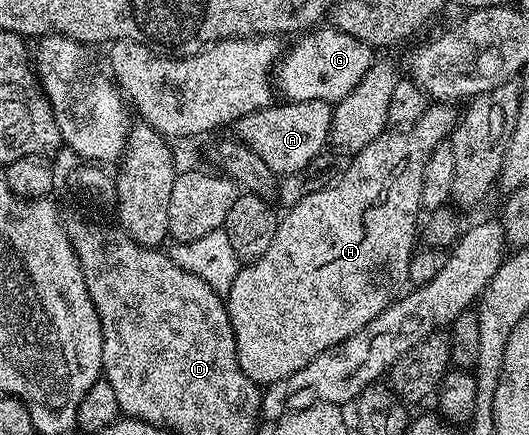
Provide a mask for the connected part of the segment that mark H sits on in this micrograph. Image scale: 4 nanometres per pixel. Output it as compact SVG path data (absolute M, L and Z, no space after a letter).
M451 104L428 105L427 111L406 129L392 129L390 132L382 134L377 140L373 140L373 144L361 148L361 152L353 155L349 168L341 177L322 186L320 190L313 191L309 196L305 196L305 200L301 200L301 204L290 207L280 217L277 236L273 236L273 244L269 244L265 256L261 256L256 262L240 265L237 280L233 280L233 288L229 288L225 301L229 320L233 324L233 336L237 344L241 372L245 372L245 376L249 376L249 380L266 388L277 380L285 380L285 376L293 376L293 372L305 368L305 364L309 364L309 360L321 356L321 352L341 344L341 340L349 340L349 336L353 336L353 332L361 332L361 328L365 328L365 324L369 324L369 320L381 316L381 312L385 312L385 308L389 308L392 302L404 293L409 282L409 260L417 249L417 227L421 222L419 205L421 172L425 172L425 164L429 160L433 148L437 148L437 144L444 141L454 130L457 121L457 110L455 109L456 107Z

